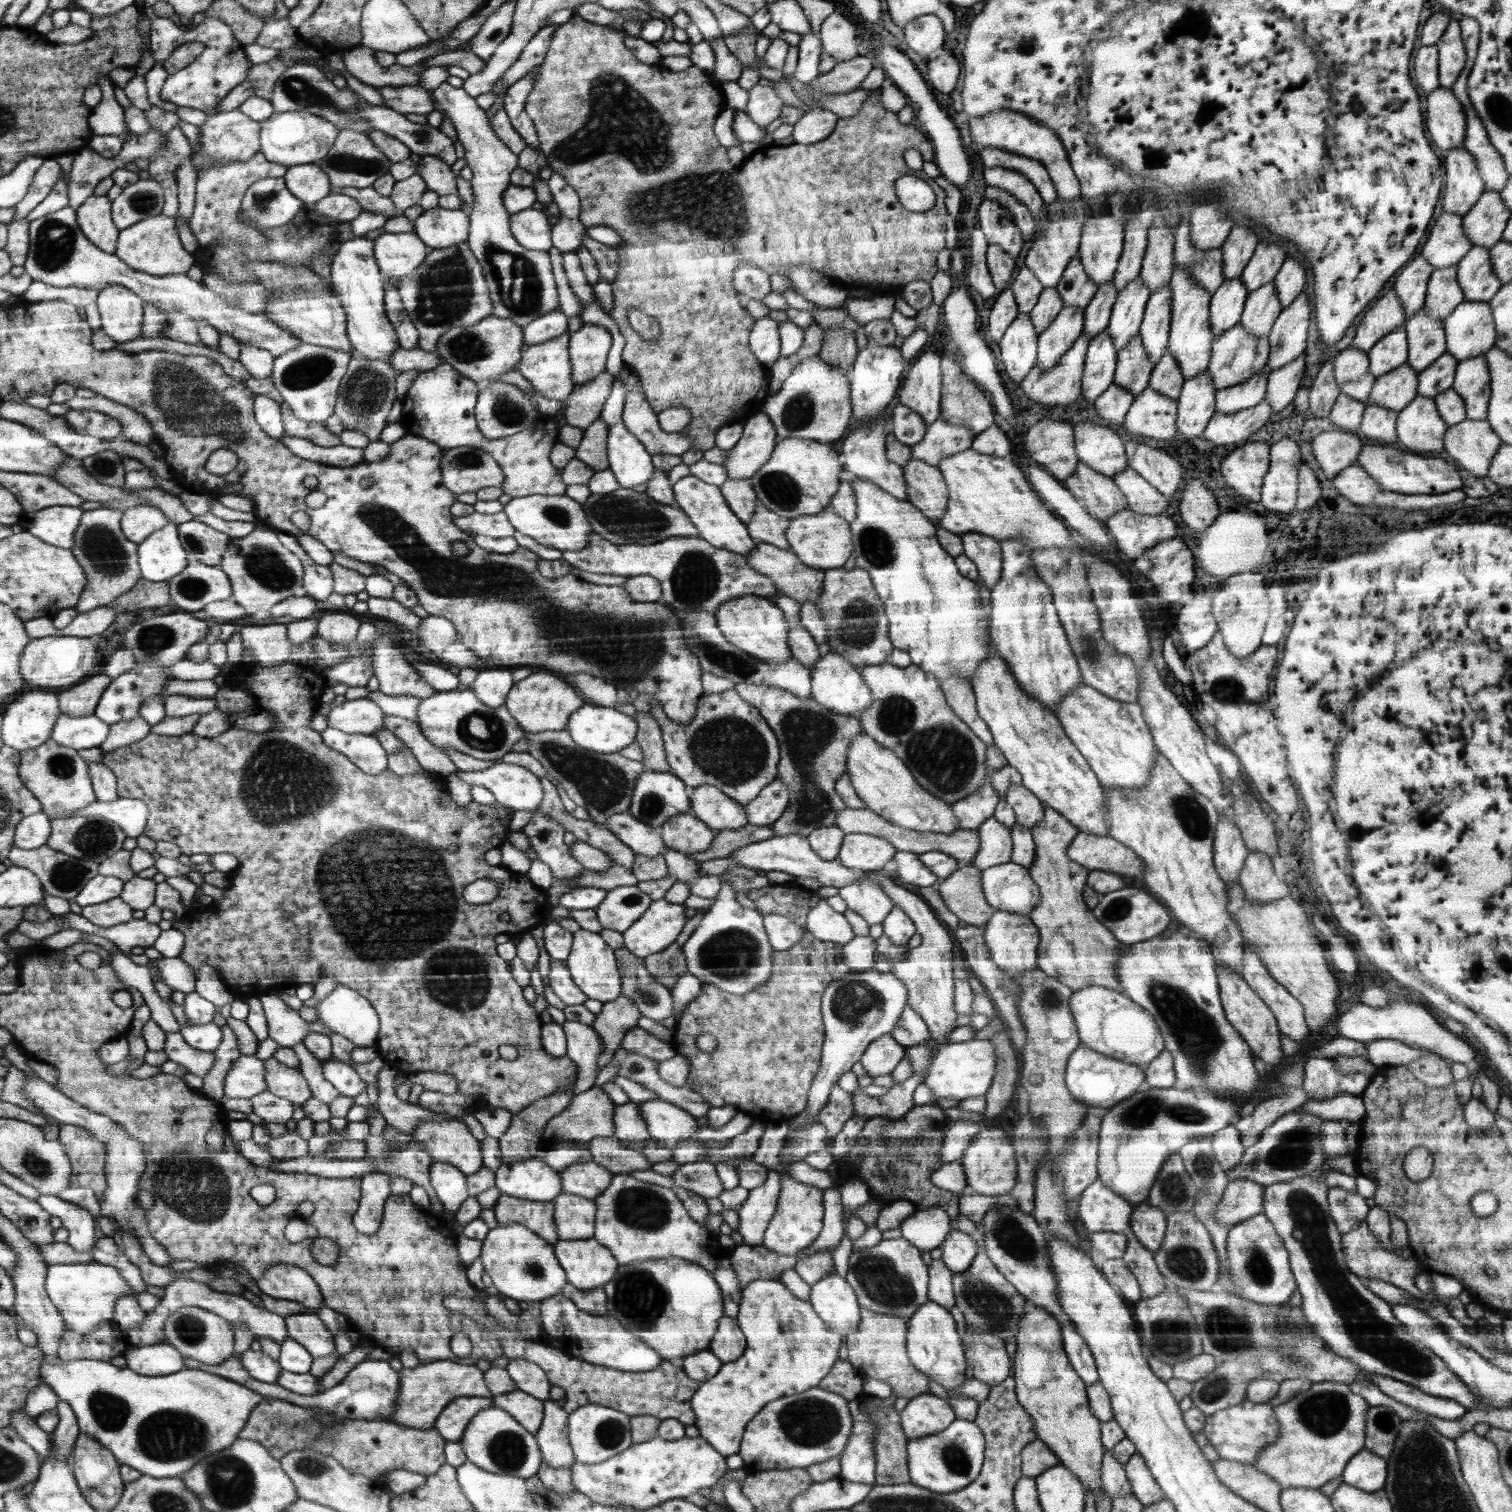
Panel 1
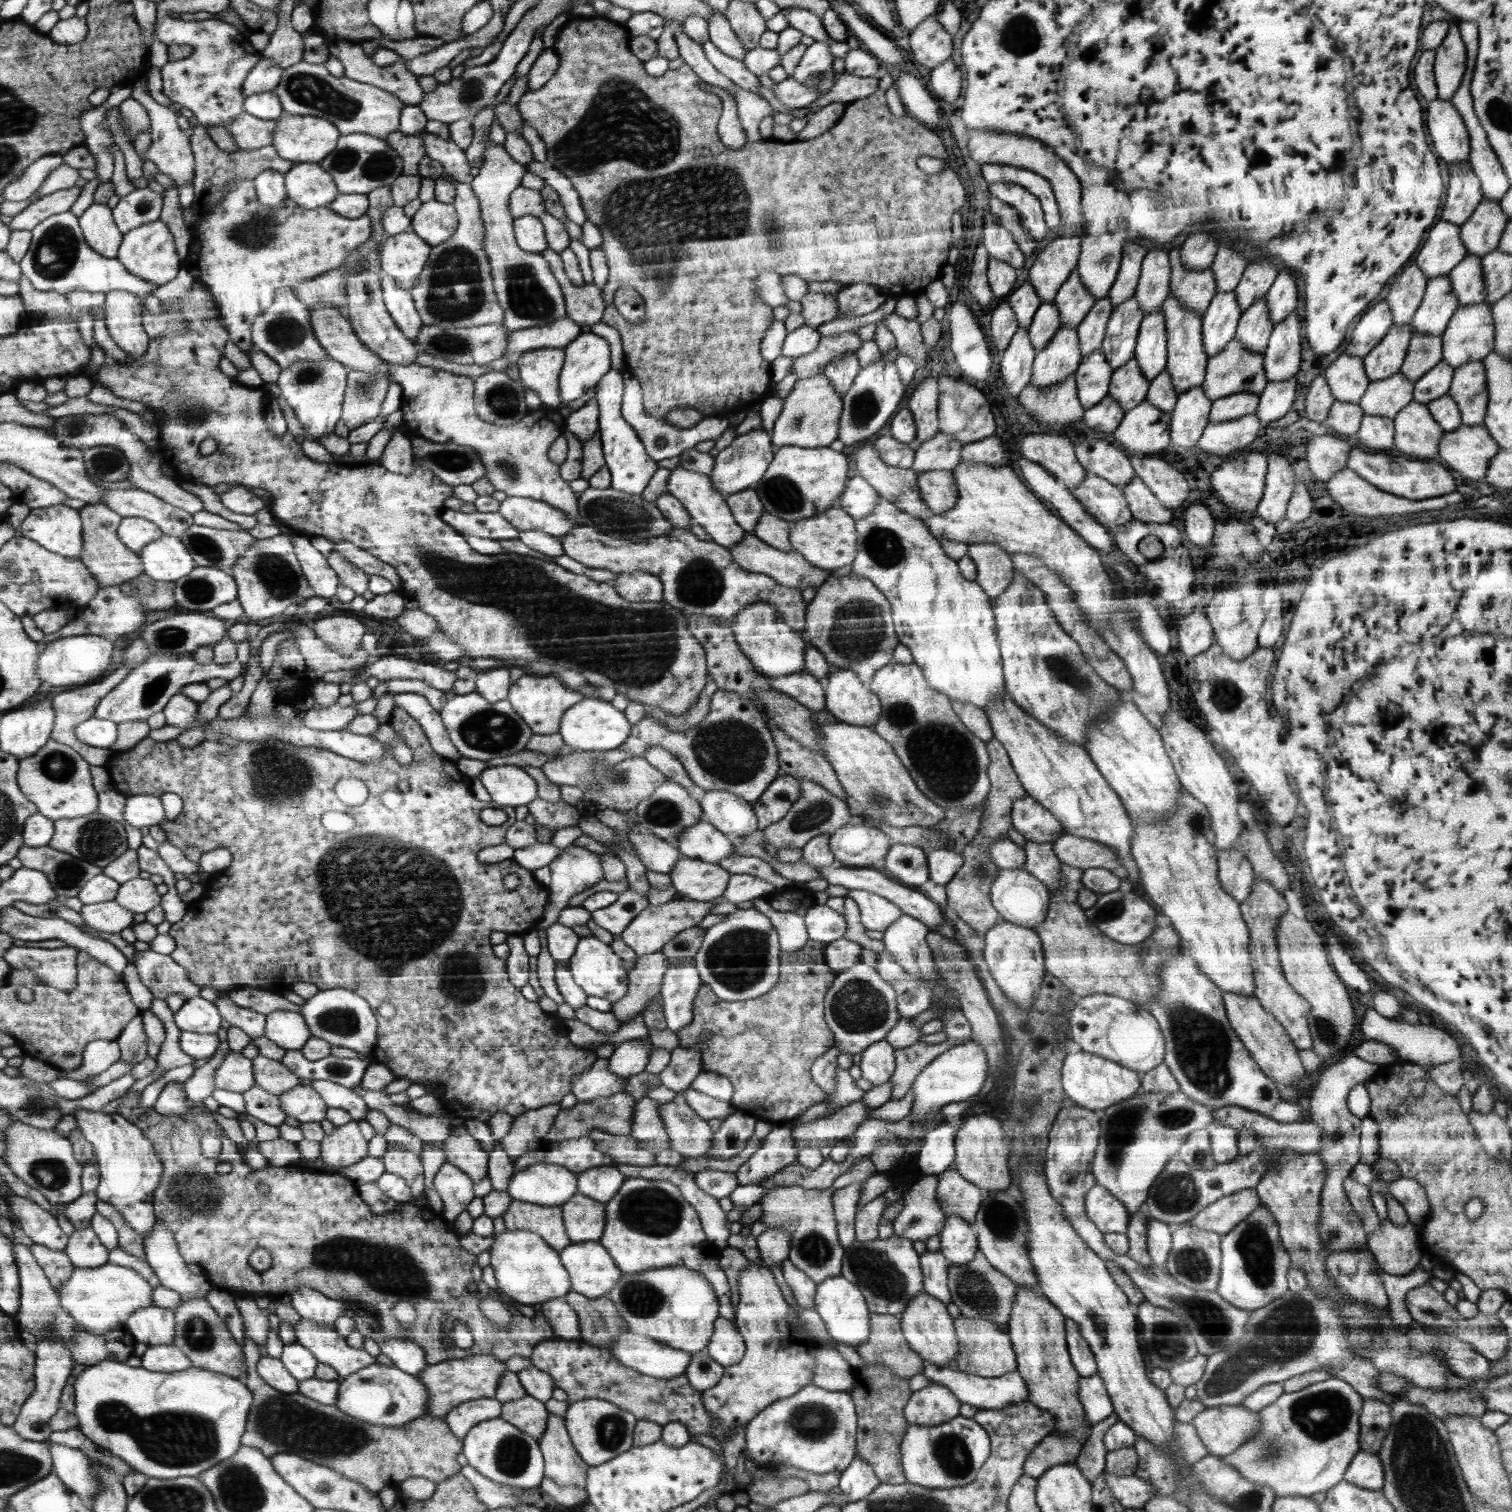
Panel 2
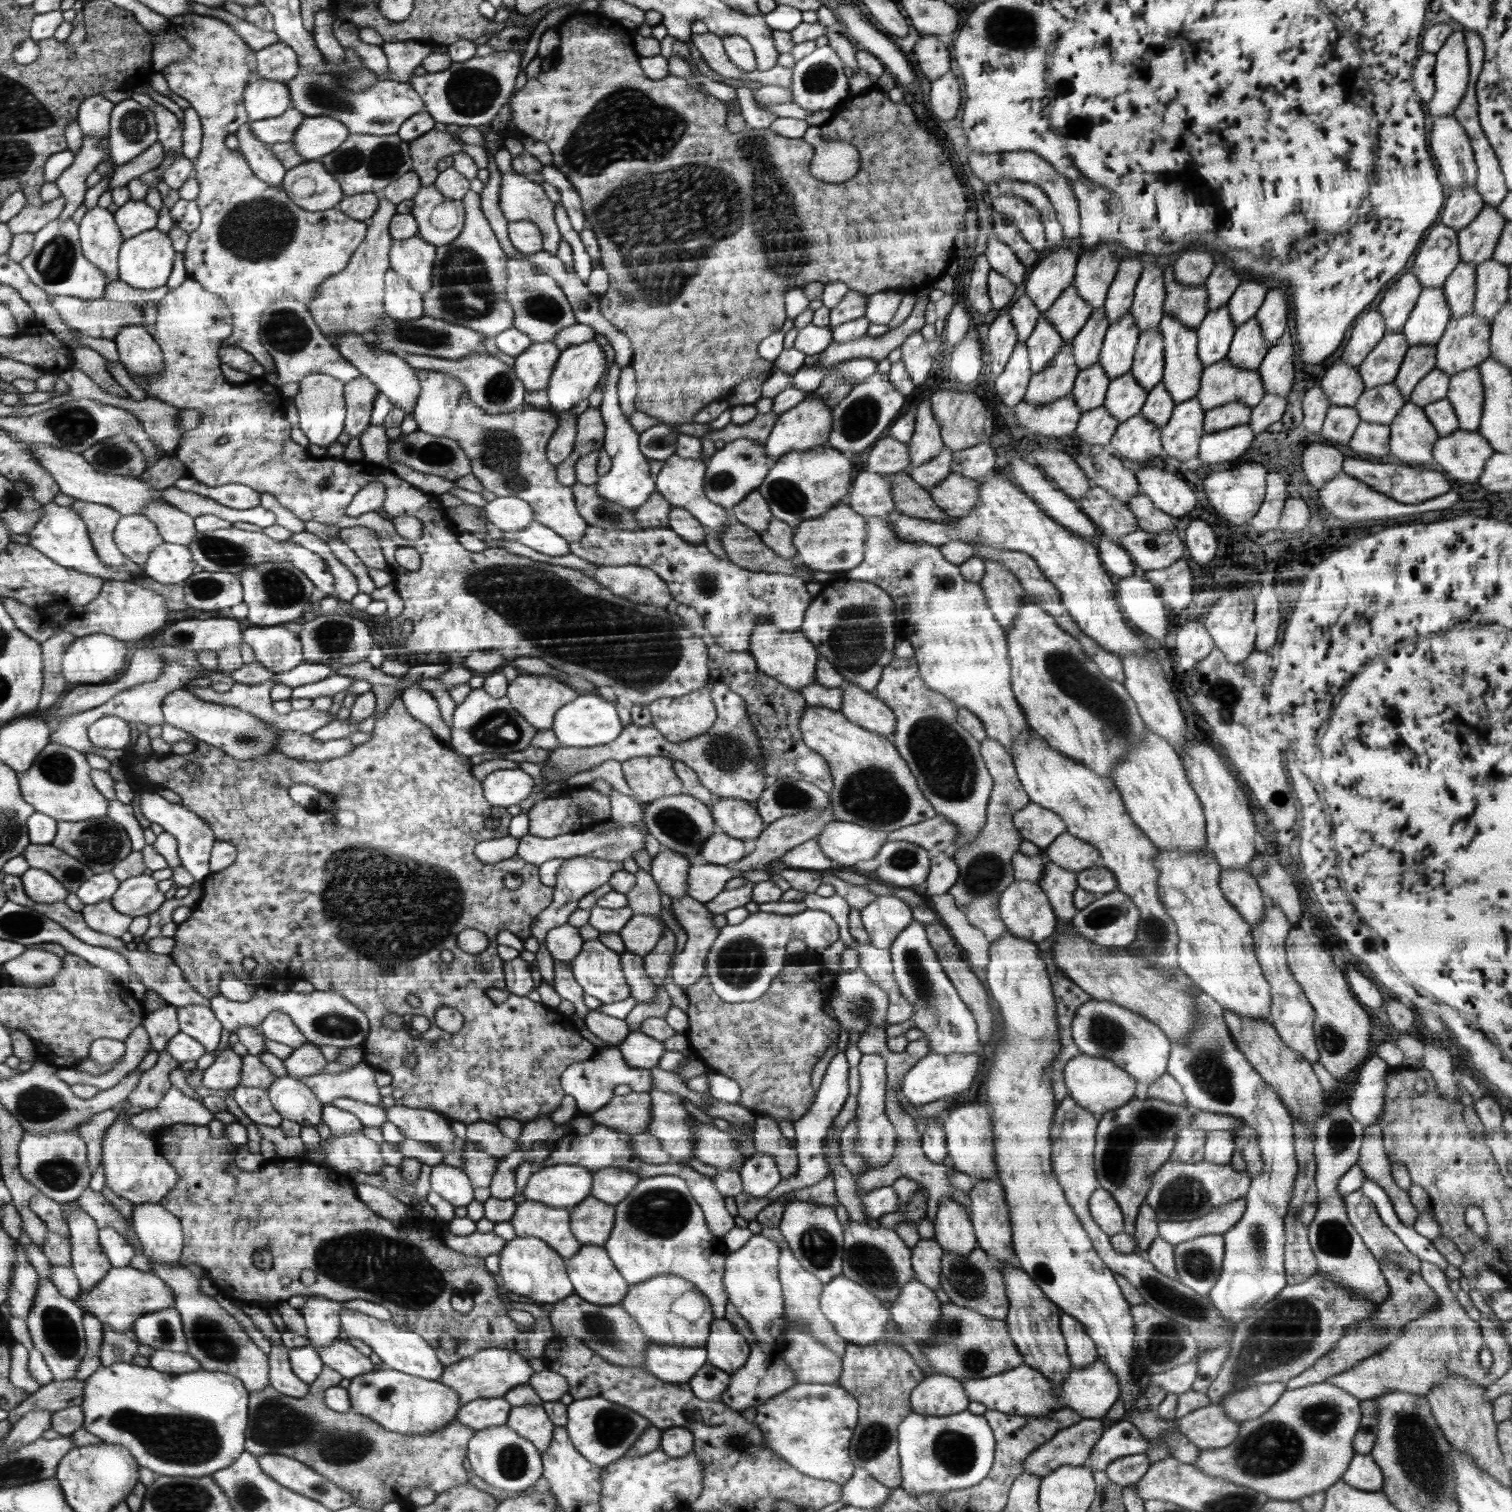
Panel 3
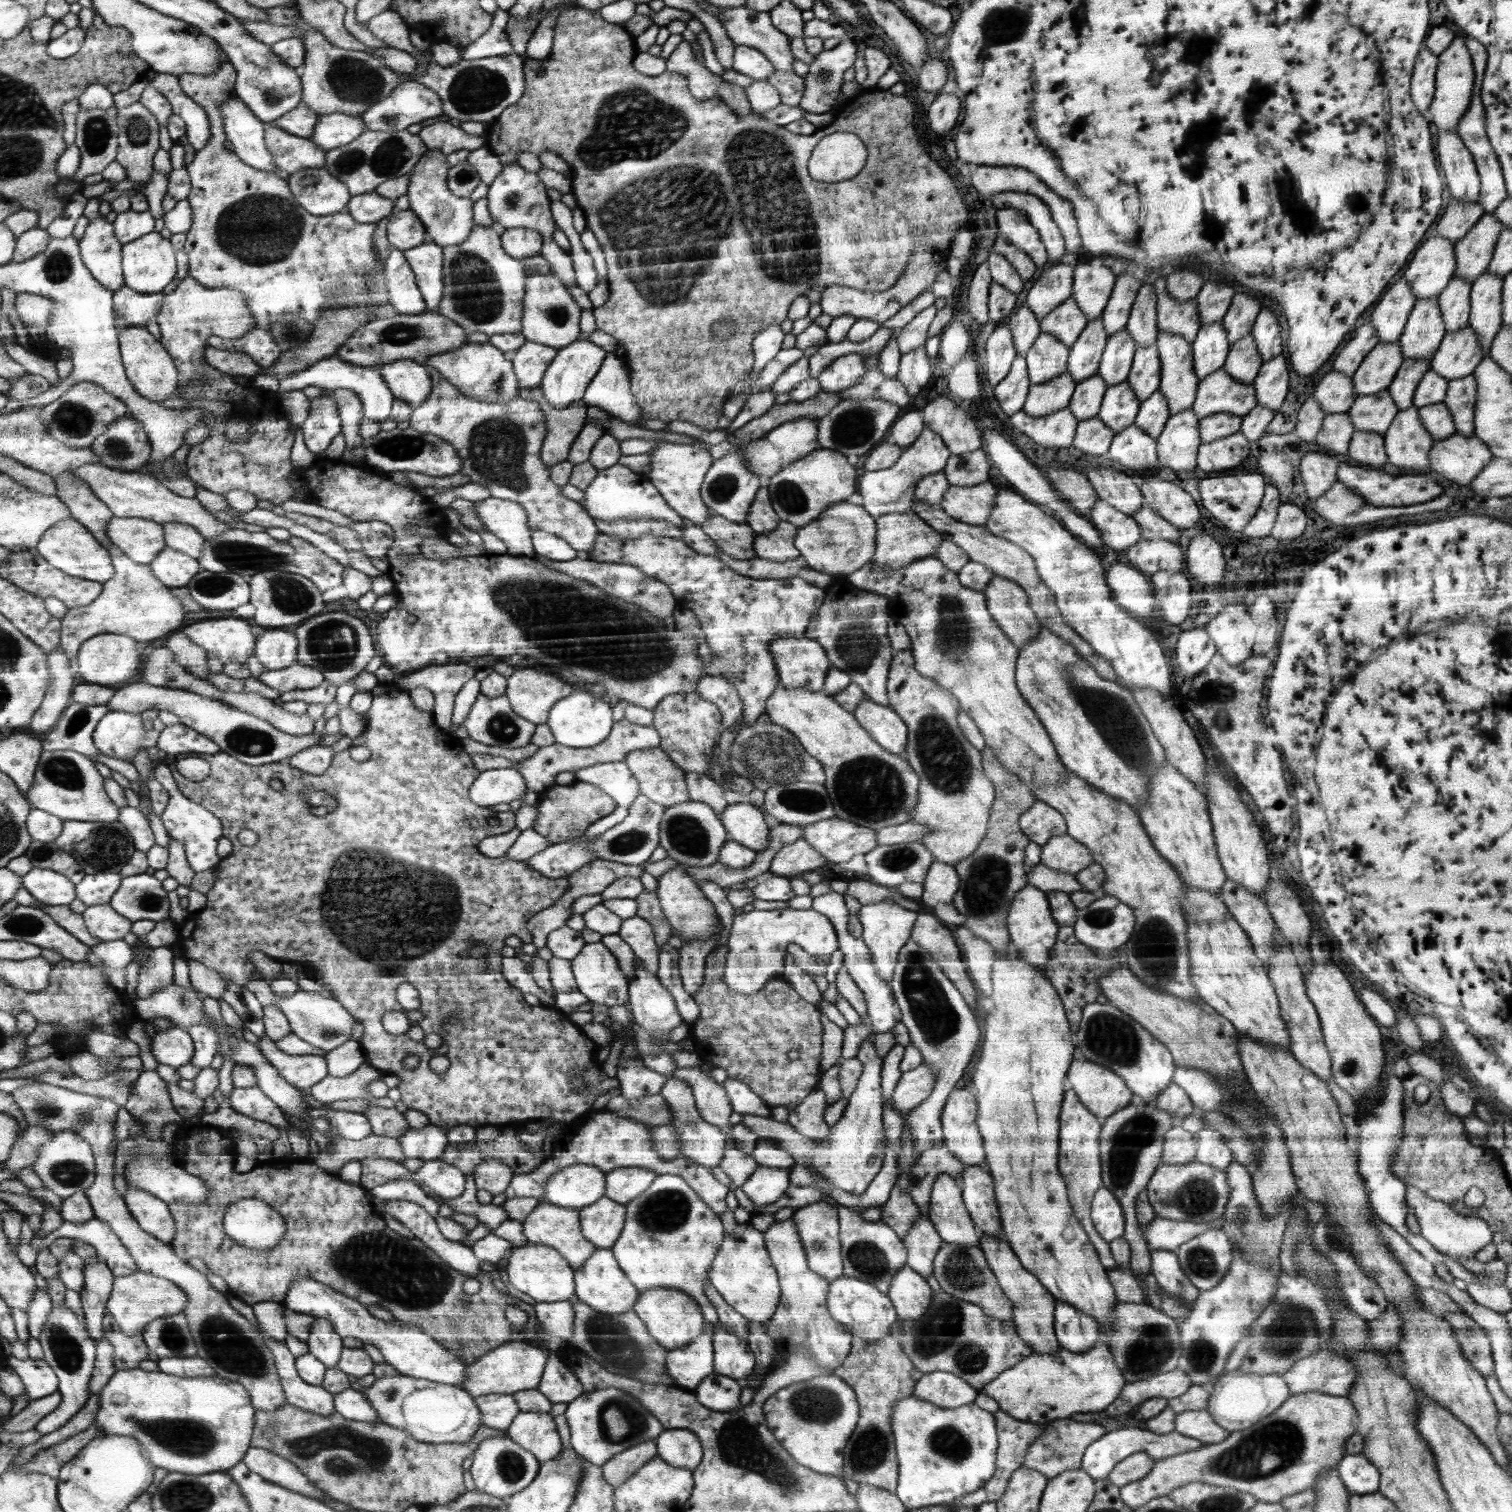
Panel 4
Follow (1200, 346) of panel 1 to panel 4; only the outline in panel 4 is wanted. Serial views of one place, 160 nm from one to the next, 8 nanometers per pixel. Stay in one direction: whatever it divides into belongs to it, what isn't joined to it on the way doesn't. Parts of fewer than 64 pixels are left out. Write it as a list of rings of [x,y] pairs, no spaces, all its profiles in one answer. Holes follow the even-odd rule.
[[[1162,331],[1156,344],[1160,360],[1158,392],[1168,402],[1170,414],[1175,415],[1195,402],[1199,380],[1193,370],[1192,347],[1182,335]]]

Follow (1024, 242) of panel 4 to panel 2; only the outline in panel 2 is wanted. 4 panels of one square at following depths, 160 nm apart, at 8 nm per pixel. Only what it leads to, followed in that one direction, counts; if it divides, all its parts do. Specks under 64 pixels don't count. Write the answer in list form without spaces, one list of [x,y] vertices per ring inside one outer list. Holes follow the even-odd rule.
[[[1007,182],[990,183],[989,191],[992,197],[1003,200],[1017,210],[1023,227],[1036,242],[1049,236],[1041,202],[1031,192],[1023,186]]]

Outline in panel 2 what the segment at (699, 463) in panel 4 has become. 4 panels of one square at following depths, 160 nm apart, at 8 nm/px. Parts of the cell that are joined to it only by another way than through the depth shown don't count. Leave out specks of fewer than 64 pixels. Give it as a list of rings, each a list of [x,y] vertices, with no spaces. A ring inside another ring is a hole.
[[[682,467],[675,468],[670,473],[666,493],[674,496],[686,508],[686,511],[691,516],[691,520],[702,526],[711,536],[711,540],[724,548],[730,550],[747,533],[735,519],[735,515],[727,504],[726,498],[716,492],[714,483],[707,473],[692,472],[691,469]]]

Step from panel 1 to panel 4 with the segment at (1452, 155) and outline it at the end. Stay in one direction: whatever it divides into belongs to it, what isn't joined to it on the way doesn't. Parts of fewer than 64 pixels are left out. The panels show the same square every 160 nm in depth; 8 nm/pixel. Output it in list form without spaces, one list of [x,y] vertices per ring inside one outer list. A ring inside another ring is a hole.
[[[1453,198],[1437,223],[1435,232],[1455,243],[1467,235],[1484,213],[1485,210],[1477,202],[1462,202]]]

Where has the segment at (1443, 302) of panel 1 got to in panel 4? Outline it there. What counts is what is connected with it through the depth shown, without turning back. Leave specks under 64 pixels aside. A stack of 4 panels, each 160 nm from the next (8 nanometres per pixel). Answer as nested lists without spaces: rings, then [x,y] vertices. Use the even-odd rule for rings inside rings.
[[[1436,297],[1418,299],[1399,338],[1403,360],[1431,360],[1447,333]]]

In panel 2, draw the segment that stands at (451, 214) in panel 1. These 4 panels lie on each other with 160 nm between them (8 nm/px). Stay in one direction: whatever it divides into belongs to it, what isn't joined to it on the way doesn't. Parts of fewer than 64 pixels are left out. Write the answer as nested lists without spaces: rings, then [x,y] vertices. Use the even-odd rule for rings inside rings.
[[[436,199],[423,202],[416,214],[411,216],[410,230],[423,237],[432,248],[446,242],[453,235],[450,228],[442,226],[442,218],[454,214],[455,205]]]

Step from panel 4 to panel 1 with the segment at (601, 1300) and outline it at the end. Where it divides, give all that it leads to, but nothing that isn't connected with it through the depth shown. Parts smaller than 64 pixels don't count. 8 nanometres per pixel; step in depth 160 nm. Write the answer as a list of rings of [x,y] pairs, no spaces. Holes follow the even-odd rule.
[[[594,1238],[558,1240],[554,1249],[567,1273],[567,1282],[582,1290],[604,1288],[614,1278],[620,1265],[611,1249]]]

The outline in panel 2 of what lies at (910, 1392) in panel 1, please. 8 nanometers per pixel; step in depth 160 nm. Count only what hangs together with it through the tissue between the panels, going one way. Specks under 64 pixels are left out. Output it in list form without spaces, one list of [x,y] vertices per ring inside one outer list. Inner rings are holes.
[[[872,1313],[868,1340],[854,1347],[868,1365],[882,1363],[900,1377],[911,1378],[923,1372],[923,1358],[907,1344],[901,1316]]]

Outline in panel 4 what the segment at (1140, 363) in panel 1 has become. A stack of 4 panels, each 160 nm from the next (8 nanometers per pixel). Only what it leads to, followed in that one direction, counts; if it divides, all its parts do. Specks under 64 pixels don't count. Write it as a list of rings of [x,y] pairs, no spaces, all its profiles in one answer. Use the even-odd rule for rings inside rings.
[[[1127,381],[1109,386],[1102,400],[1098,417],[1101,417],[1112,432],[1118,434],[1124,431],[1124,428],[1134,425],[1140,404],[1140,400],[1136,398]]]

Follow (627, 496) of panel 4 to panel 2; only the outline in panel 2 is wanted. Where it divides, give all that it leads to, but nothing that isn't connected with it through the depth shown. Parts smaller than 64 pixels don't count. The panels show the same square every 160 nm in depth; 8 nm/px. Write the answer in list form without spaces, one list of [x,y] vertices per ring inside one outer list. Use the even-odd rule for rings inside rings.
[[[611,369],[596,386],[596,402],[599,408],[599,436],[603,442],[603,453],[606,457],[606,466],[611,472],[612,490],[626,492],[632,496],[641,496],[648,486],[652,475],[657,471],[657,461],[652,460],[646,451],[646,445],[642,442],[634,426],[628,424],[622,414],[623,391],[626,382],[623,381],[623,373],[618,369]]]

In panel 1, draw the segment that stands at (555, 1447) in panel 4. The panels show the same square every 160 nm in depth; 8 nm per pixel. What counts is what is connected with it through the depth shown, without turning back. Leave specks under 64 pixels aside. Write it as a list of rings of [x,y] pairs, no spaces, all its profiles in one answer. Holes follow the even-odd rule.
[[[518,1389],[510,1394],[492,1398],[496,1406],[511,1413],[528,1432],[534,1434],[542,1426],[546,1405],[538,1397],[530,1396]]]

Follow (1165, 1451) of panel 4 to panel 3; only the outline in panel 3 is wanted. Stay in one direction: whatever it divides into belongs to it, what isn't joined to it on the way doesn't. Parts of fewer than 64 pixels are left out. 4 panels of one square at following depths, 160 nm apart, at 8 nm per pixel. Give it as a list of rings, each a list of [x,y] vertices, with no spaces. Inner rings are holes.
[[[1126,1418],[1108,1426],[1090,1452],[1088,1462],[1093,1471],[1104,1471],[1114,1460],[1144,1454],[1150,1445],[1139,1430]]]

